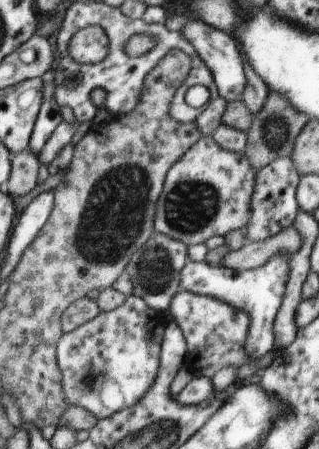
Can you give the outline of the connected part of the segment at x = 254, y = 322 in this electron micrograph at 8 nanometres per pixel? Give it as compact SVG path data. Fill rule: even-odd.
M275 254L271 256L261 267L250 270L230 270L221 266L208 265L206 262L192 262L180 273L179 290L185 290L194 294L203 294L231 304L248 314L250 319L249 333L246 339L245 351L254 361L263 358L275 347L273 333L274 323L282 306L284 295L290 278L290 259L293 255Z

